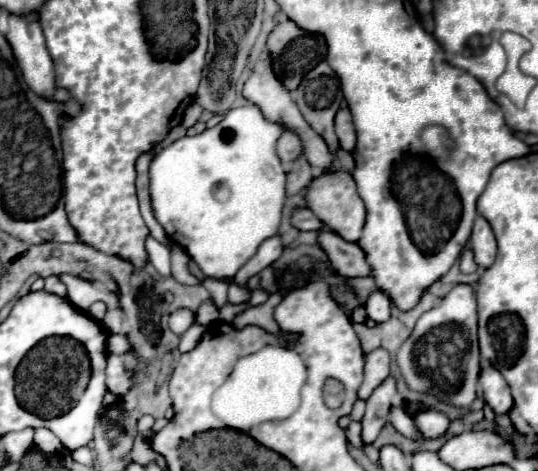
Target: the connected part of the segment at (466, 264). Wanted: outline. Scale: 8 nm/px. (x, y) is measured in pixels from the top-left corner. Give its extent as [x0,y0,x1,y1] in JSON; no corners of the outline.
[461,248,479,274]

